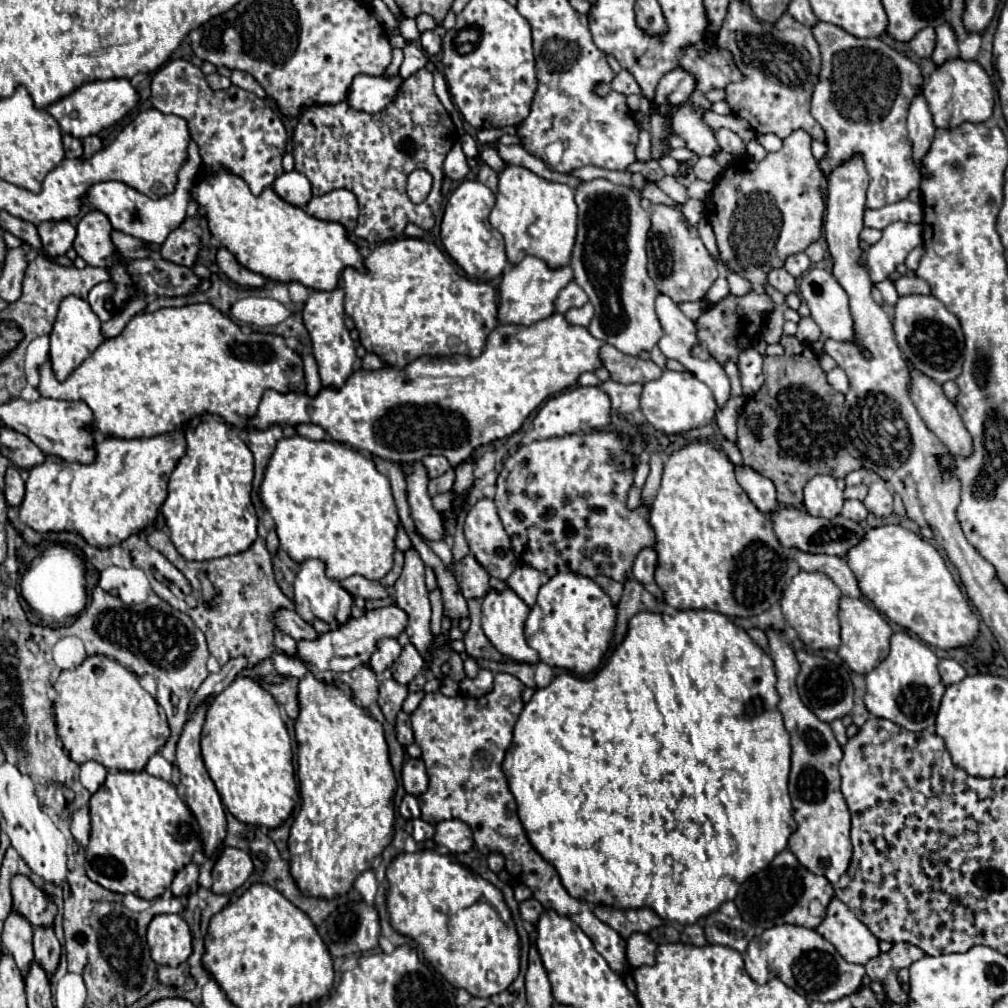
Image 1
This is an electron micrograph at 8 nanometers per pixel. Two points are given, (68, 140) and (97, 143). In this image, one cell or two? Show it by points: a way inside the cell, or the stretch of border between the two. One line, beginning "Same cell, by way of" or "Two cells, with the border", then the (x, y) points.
Two cells, with the border (82, 141), (84, 148), (84, 154), (82, 159)

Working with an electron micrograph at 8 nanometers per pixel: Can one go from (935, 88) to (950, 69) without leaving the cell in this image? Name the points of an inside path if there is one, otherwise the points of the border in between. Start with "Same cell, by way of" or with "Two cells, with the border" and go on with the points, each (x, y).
Same cell, by way of (943, 76)

